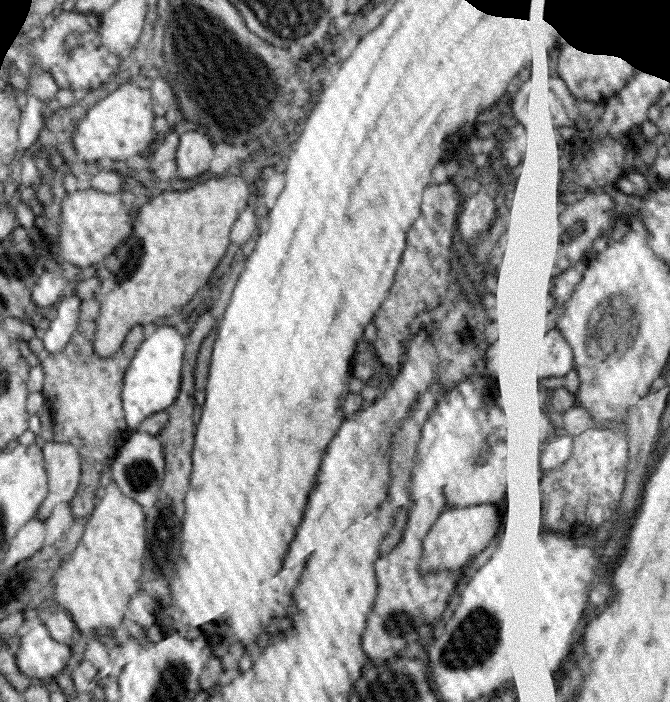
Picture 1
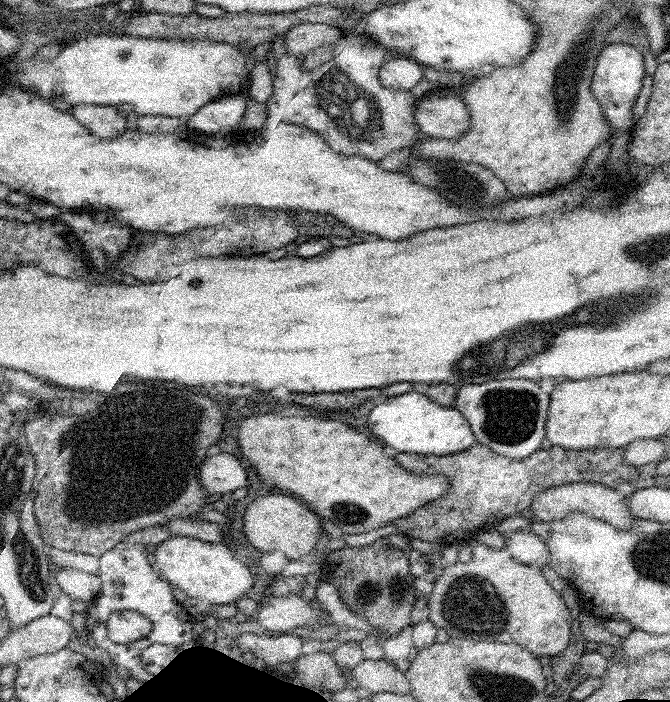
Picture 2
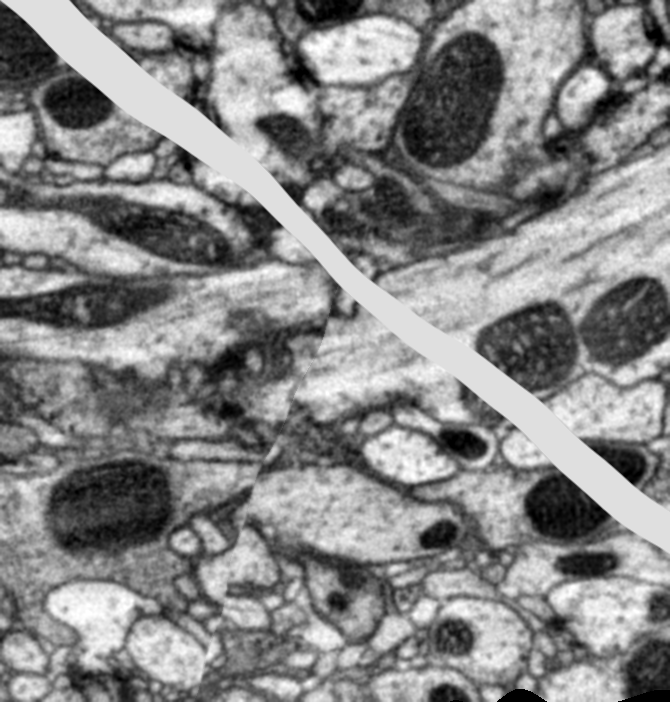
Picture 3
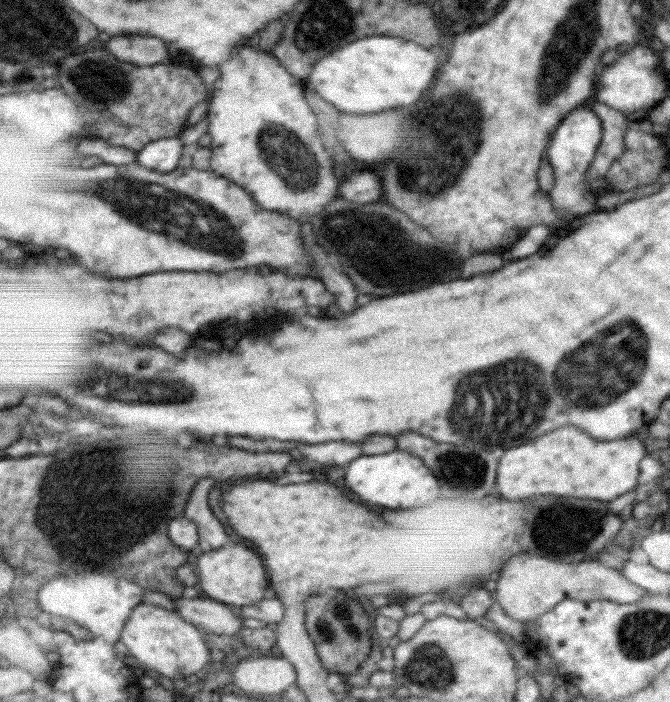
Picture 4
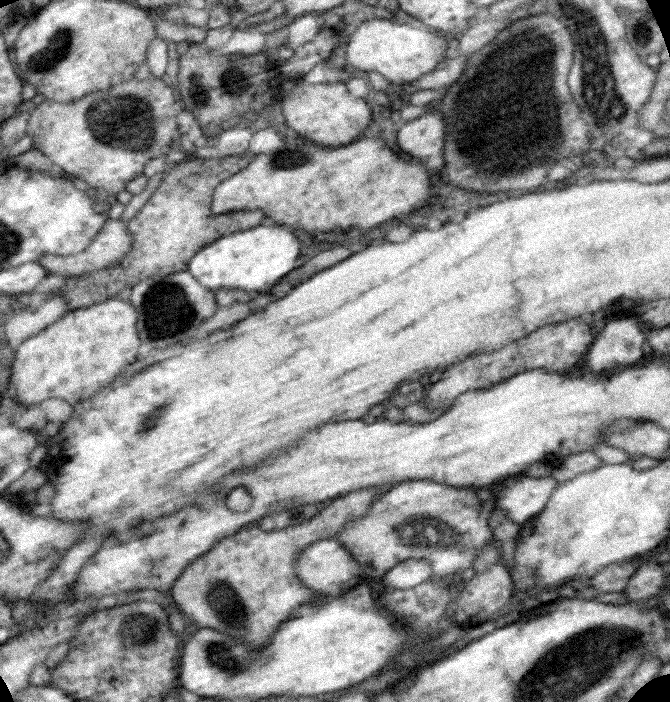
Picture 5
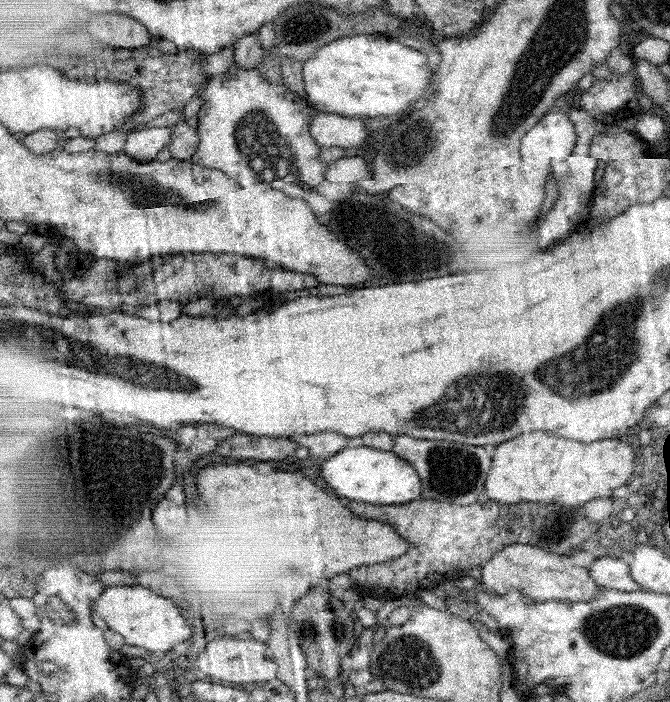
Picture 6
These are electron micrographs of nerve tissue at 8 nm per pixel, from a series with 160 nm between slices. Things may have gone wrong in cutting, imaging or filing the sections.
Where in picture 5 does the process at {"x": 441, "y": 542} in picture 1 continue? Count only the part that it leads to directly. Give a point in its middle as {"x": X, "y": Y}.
{"x": 323, "y": 566}

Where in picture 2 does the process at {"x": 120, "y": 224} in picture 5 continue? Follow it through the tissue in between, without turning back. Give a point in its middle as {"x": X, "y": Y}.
{"x": 602, "y": 502}

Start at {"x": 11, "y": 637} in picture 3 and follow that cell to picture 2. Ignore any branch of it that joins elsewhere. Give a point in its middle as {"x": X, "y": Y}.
{"x": 80, "y": 584}

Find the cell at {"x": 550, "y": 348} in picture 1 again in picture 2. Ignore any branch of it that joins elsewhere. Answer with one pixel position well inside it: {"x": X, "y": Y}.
{"x": 228, "y": 113}

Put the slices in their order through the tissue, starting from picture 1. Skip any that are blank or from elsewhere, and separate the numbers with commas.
1, 5, 2, 6, 4, 3

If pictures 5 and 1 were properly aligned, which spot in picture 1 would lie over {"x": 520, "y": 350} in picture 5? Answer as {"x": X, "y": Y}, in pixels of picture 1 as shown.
{"x": 411, "y": 246}

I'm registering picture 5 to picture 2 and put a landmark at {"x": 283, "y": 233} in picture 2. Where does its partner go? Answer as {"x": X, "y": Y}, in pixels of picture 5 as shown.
{"x": 445, "y": 390}

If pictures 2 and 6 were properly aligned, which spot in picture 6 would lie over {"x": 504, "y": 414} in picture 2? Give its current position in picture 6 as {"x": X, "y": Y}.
{"x": 445, "y": 473}

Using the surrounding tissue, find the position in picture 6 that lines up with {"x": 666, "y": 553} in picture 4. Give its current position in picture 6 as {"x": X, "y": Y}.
{"x": 654, "y": 555}

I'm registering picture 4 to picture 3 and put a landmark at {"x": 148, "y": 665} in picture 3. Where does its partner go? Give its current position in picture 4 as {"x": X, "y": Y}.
{"x": 144, "y": 655}

